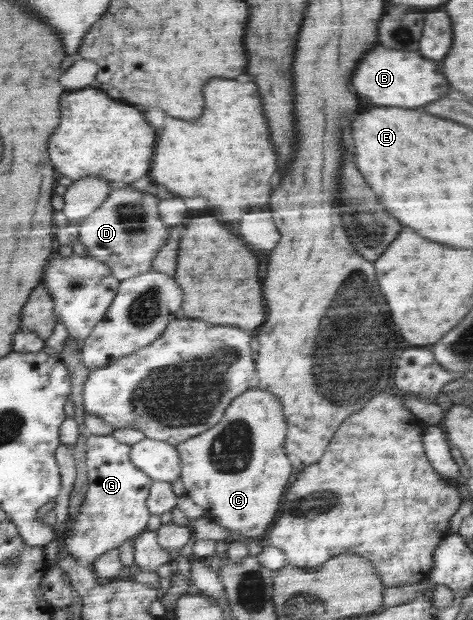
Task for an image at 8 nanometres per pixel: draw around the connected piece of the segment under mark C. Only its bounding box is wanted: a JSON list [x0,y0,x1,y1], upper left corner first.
[176,386,299,541]

